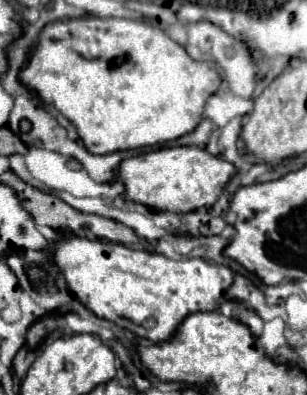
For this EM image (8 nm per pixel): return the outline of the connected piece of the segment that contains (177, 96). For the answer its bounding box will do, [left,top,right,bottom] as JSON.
[18,16,220,154]

